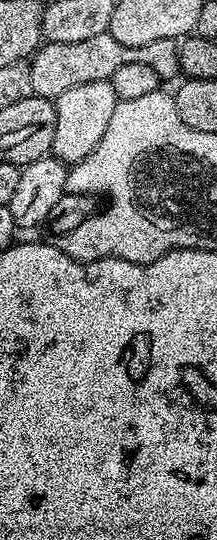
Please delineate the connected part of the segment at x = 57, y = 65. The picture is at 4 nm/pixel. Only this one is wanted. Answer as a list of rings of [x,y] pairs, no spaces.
[[[110,31],[96,34],[87,38],[85,42],[46,42],[30,57],[28,63],[32,74],[32,90],[35,96],[43,96],[45,100],[57,100],[64,90],[72,90],[72,86],[80,86],[84,82],[109,80],[120,66],[128,62],[144,62],[158,75],[159,81],[177,81],[180,73],[180,58],[178,57],[178,40],[156,38],[156,42],[148,42],[148,46],[129,48],[116,38],[112,38]]]

